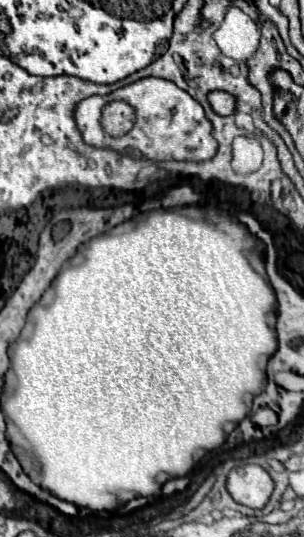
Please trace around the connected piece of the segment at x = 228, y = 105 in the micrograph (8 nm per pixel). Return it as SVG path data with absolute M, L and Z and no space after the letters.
M224 91L208 93L208 103L218 115L232 115L234 113L234 97Z

